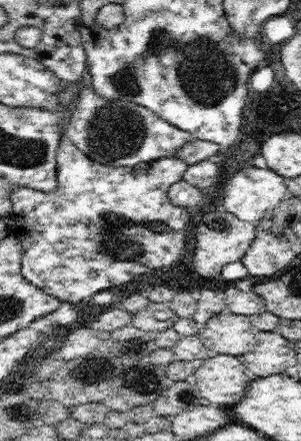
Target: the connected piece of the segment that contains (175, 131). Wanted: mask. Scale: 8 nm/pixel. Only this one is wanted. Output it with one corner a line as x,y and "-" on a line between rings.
92,86
79,89
79,100
66,125
66,134
73,145
93,161
113,167
135,167
141,162
173,157
193,139
188,131
161,119
145,106
126,99
103,99

